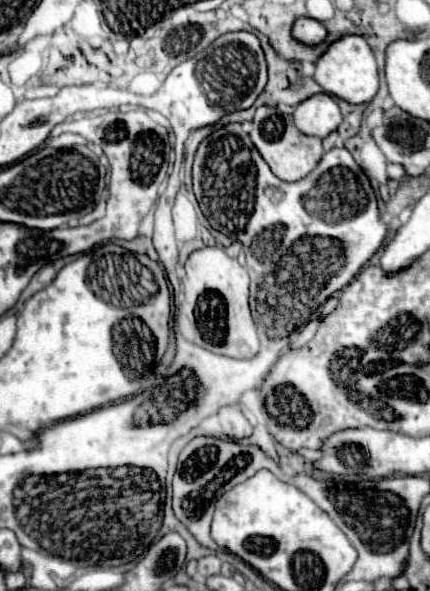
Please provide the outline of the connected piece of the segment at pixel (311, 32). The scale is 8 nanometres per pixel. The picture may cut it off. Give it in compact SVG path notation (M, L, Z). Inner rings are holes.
M297 19L293 25L293 37L303 43L315 45L325 39L325 27L315 19Z

